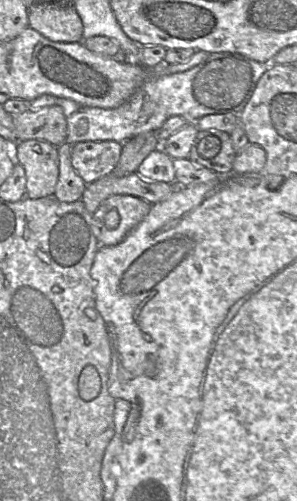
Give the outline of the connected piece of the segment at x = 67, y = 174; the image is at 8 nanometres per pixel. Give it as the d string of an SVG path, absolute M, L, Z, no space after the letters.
M64 143L58 147L59 179L54 192L55 198L67 203L81 199L87 185L73 167L72 146Z

